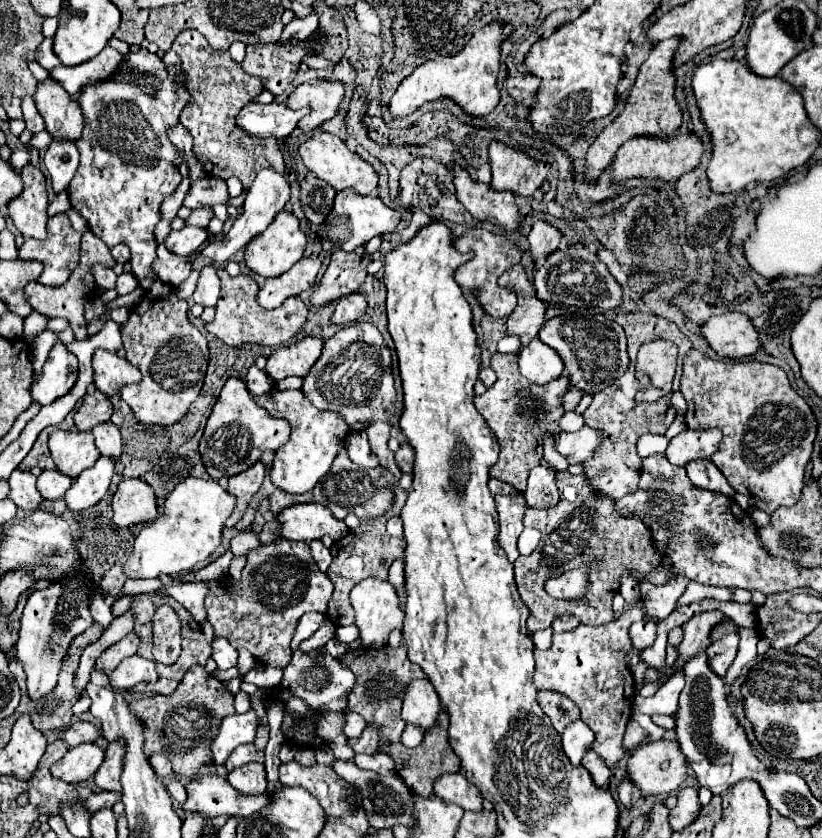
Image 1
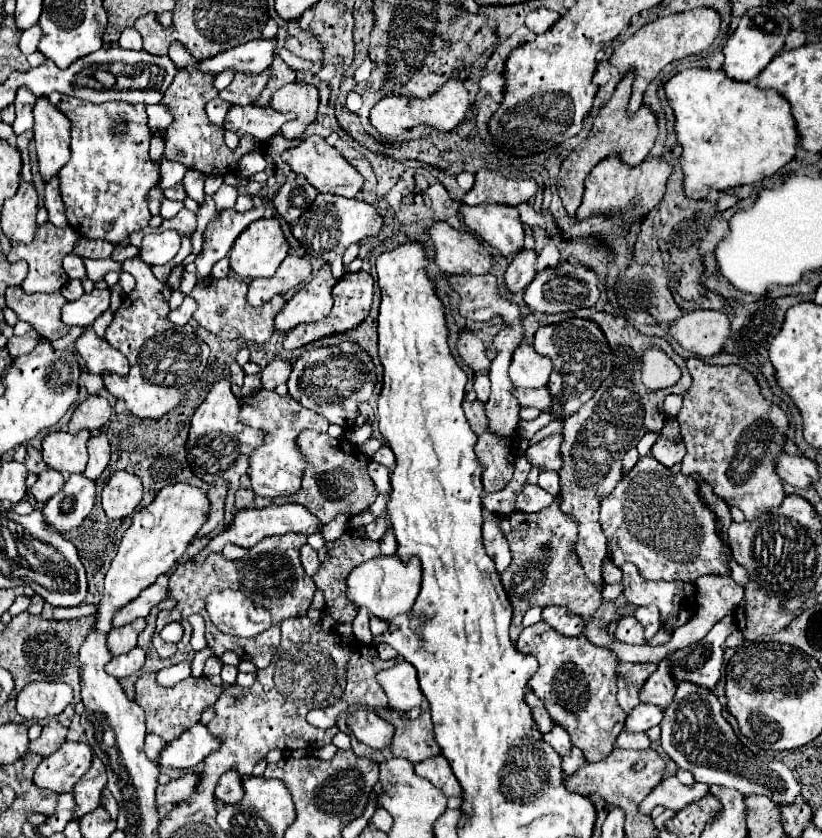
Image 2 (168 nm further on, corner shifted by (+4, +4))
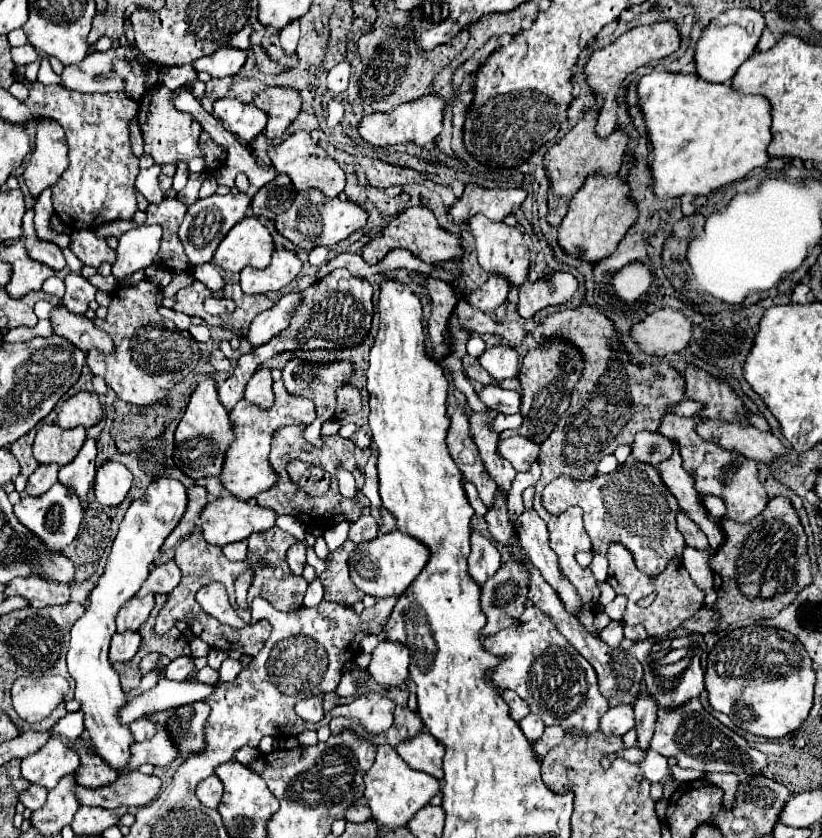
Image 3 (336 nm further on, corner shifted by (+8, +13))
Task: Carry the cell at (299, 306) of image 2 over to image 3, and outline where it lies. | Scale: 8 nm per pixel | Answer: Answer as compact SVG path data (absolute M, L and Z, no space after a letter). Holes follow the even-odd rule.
M291 291L287 295L281 295L279 301L273 305L273 309L257 315L245 335L249 345L259 347L269 339L273 339L275 335L279 335L289 325L293 307L297 307L297 303L301 303L301 293Z

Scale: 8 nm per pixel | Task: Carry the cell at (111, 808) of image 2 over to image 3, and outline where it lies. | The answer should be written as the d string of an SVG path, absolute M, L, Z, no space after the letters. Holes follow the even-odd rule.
M73 739L67 743L69 749L77 751L79 759L81 759L81 767L75 771L75 781L83 787L103 787L105 783L113 783L113 779L117 779L117 771L105 763L105 759L101 759L97 755L95 749L91 749L83 739Z

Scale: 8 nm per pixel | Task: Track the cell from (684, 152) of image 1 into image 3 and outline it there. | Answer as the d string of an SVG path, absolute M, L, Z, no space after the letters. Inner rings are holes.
M591 175L585 185L575 193L569 203L569 211L559 225L559 245L565 253L575 249L579 257L587 263L599 263L615 251L617 243L625 237L627 229L637 219L637 207L629 199L629 185L621 177L605 177L605 175Z

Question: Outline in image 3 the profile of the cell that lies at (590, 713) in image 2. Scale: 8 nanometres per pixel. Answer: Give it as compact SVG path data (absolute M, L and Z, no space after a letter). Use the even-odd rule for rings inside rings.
M535 605L525 609L519 621L511 627L485 637L483 649L491 655L503 657L503 661L485 675L487 681L497 689L515 691L523 701L527 701L529 711L539 715L545 725L559 725L571 735L579 735L581 731L599 731L599 719L609 705L597 689L593 667L577 653L575 647L569 647L553 621Z

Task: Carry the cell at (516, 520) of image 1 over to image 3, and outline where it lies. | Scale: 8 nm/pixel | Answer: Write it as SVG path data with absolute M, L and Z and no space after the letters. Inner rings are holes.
M473 533L473 535L471 535L469 567L467 567L469 577L471 577L477 585L483 585L491 575L497 573L499 567L501 567L499 549L497 549L487 537L481 537L479 533Z

